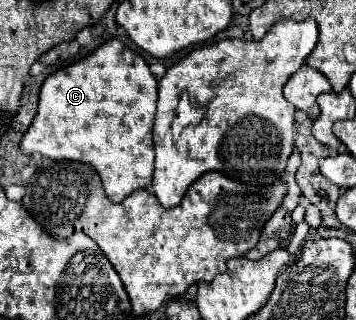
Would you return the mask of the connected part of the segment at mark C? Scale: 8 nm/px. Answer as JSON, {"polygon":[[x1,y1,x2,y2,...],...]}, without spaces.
{"polygon":[[108,40,86,58,60,68,40,88,38,112,22,136,24,154,42,154,52,160,92,164,112,202,152,184,154,144,152,124,158,102,158,80,144,58,120,40]]}

